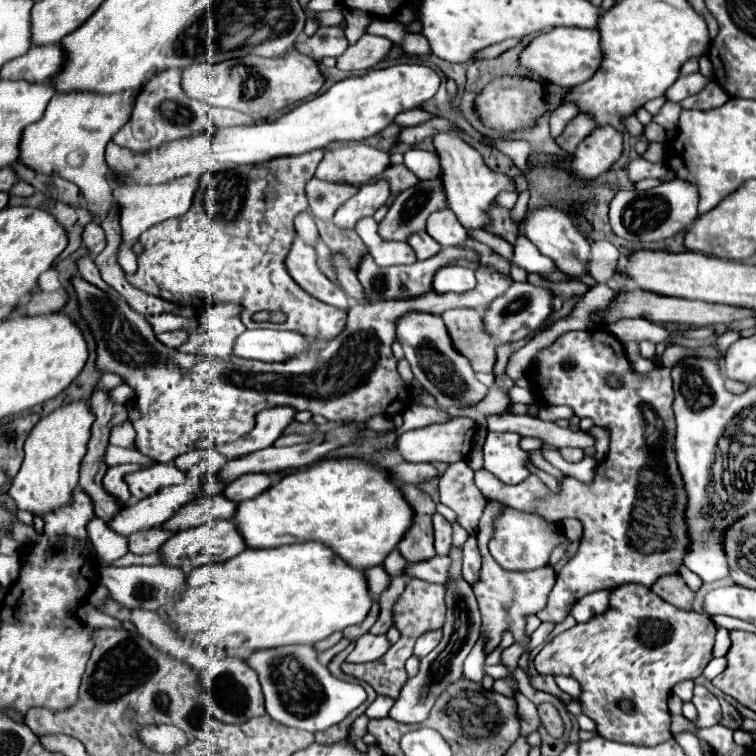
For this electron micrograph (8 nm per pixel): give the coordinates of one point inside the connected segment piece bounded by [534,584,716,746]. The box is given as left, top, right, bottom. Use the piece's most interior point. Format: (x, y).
(613, 656)

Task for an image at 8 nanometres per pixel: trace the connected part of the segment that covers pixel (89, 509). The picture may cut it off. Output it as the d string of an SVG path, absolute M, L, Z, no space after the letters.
M80 488L76 490L76 498L72 498L72 506L64 506L64 510L52 510L52 514L42 514L44 520L44 536L70 536L78 542L88 540L86 524L94 520L92 498Z

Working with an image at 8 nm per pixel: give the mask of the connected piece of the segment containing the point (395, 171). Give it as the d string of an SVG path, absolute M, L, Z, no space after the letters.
M396 164L396 166L388 166L382 174L378 174L376 178L364 182L364 184L370 184L370 182L378 182L378 180L386 180L390 184L390 198L386 202L386 206L392 204L392 200L406 188L414 186L418 182L418 178L404 166L404 164Z

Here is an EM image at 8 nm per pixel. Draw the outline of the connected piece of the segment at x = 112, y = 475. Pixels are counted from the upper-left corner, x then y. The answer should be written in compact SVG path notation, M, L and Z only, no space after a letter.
M126 464L126 465L117 465L114 468L108 468L106 470L106 476L104 476L104 488L116 496L122 504L130 502L132 500L132 494L128 490L128 484L124 480L126 474L132 474L136 470L142 470L142 468L148 468L148 466L142 466L142 464Z

